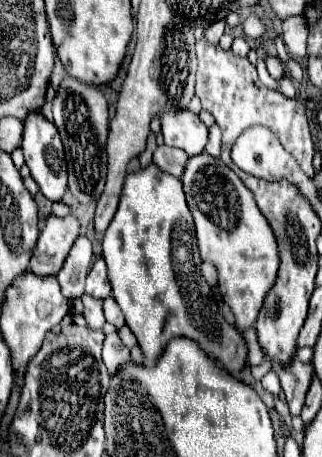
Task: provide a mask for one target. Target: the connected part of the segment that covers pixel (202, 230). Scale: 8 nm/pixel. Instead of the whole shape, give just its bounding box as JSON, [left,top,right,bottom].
[182,153,280,329]

